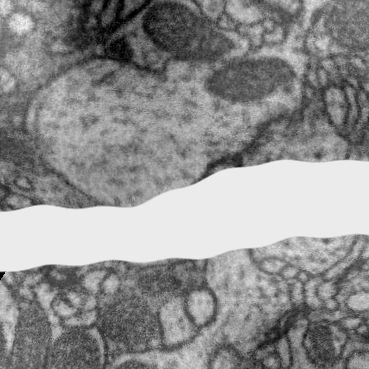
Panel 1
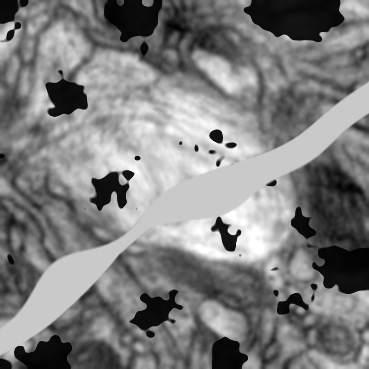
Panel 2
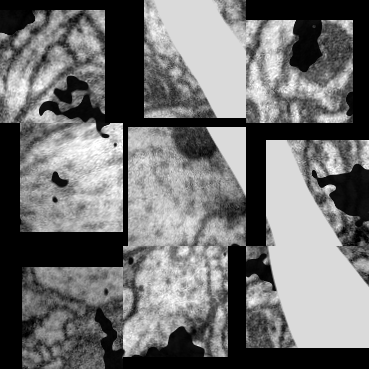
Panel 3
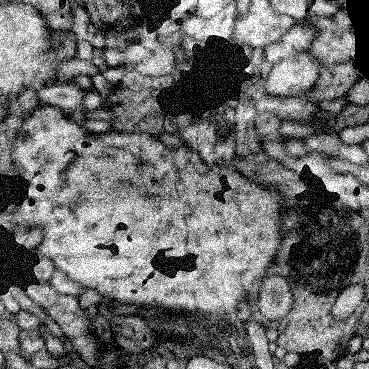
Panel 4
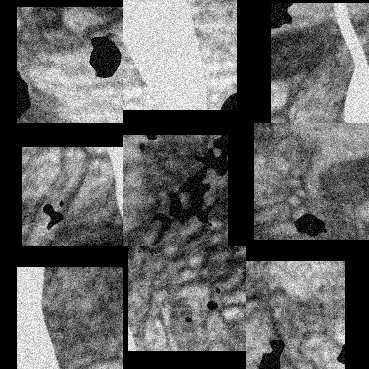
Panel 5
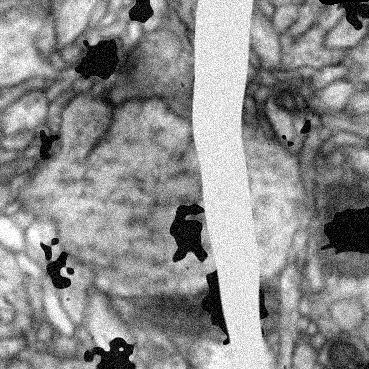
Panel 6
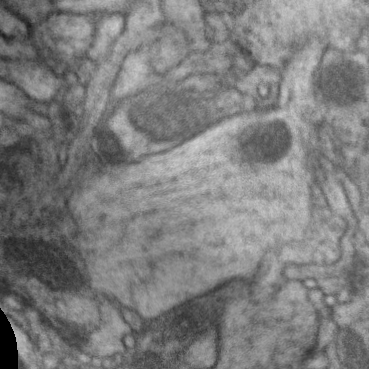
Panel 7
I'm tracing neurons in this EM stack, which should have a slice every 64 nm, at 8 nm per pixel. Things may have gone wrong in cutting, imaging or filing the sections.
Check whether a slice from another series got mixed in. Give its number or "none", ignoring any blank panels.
none

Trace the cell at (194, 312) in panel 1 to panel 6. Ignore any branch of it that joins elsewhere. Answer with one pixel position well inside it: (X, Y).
(225, 360)

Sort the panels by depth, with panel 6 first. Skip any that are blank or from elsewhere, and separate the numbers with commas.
6, 2, 4, 5, 7, 3, 1

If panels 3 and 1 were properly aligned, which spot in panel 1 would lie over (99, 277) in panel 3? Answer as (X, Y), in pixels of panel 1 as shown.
(131, 183)

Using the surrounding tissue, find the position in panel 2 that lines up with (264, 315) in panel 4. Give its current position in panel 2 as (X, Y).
(291, 276)

